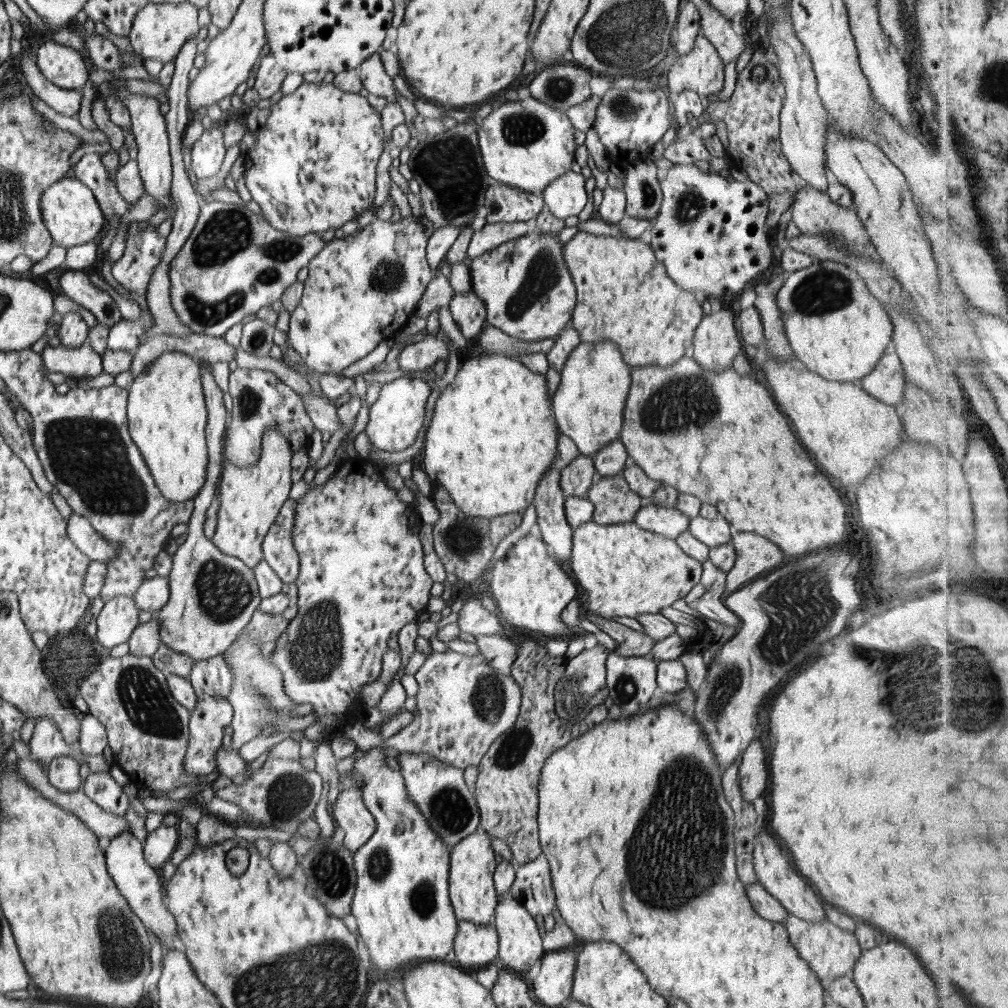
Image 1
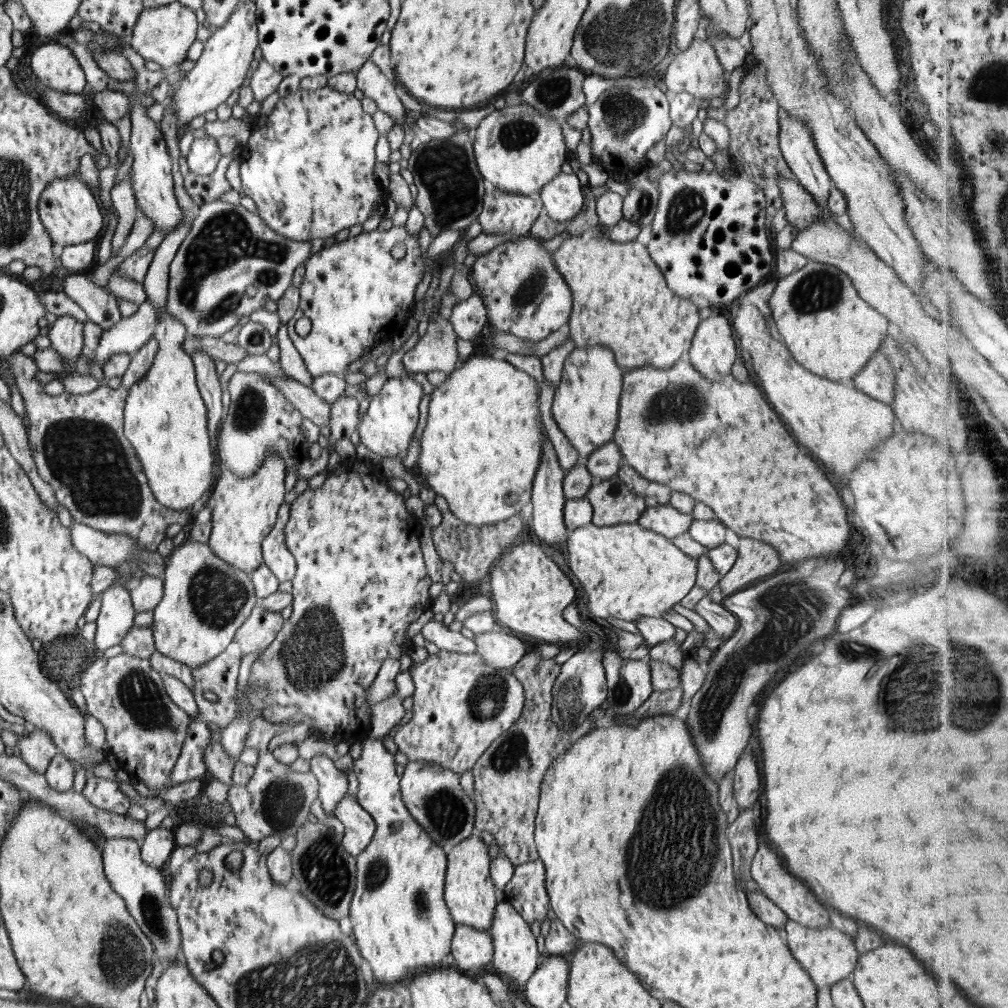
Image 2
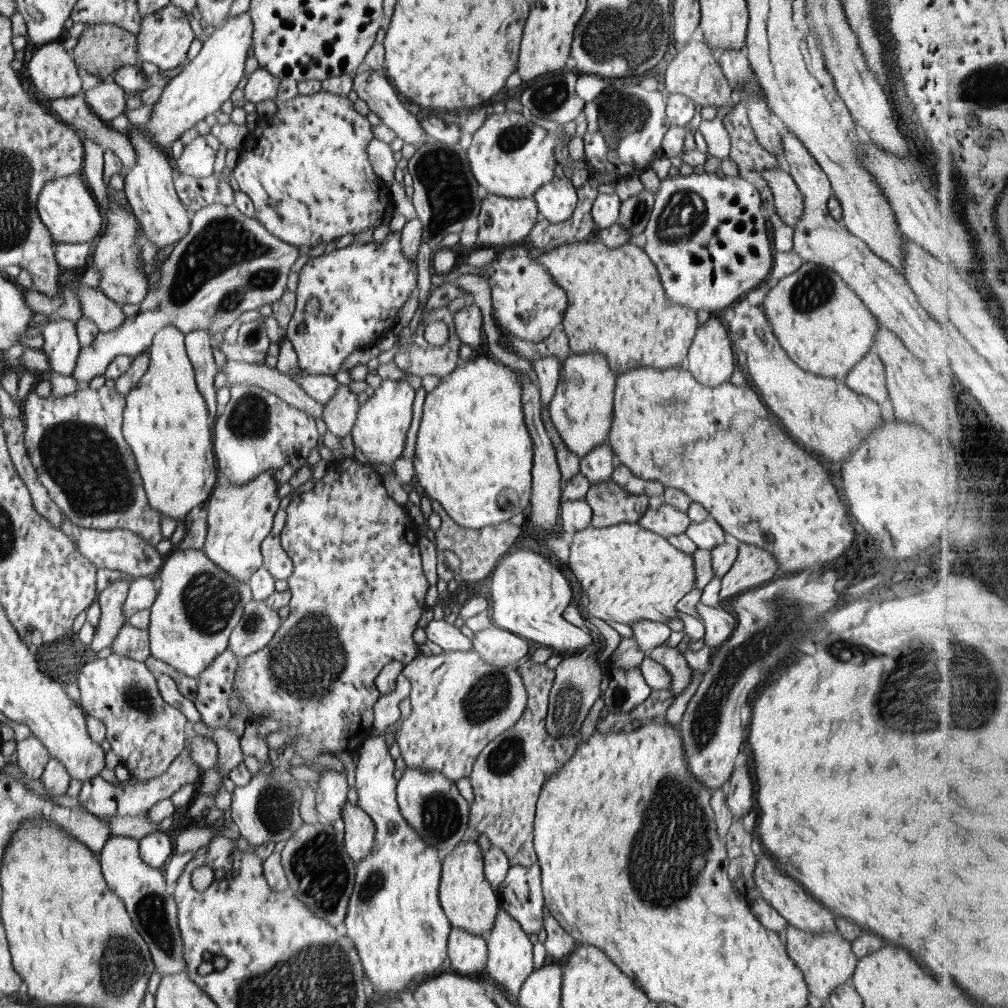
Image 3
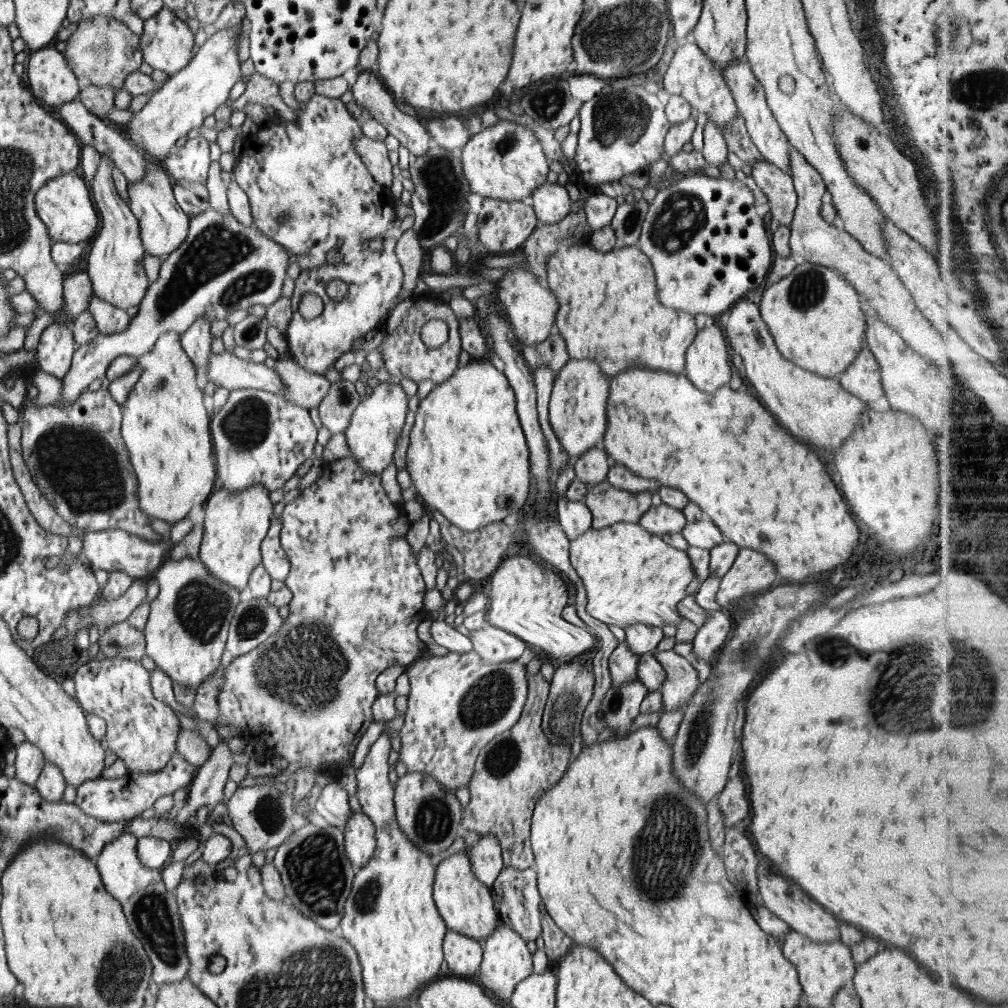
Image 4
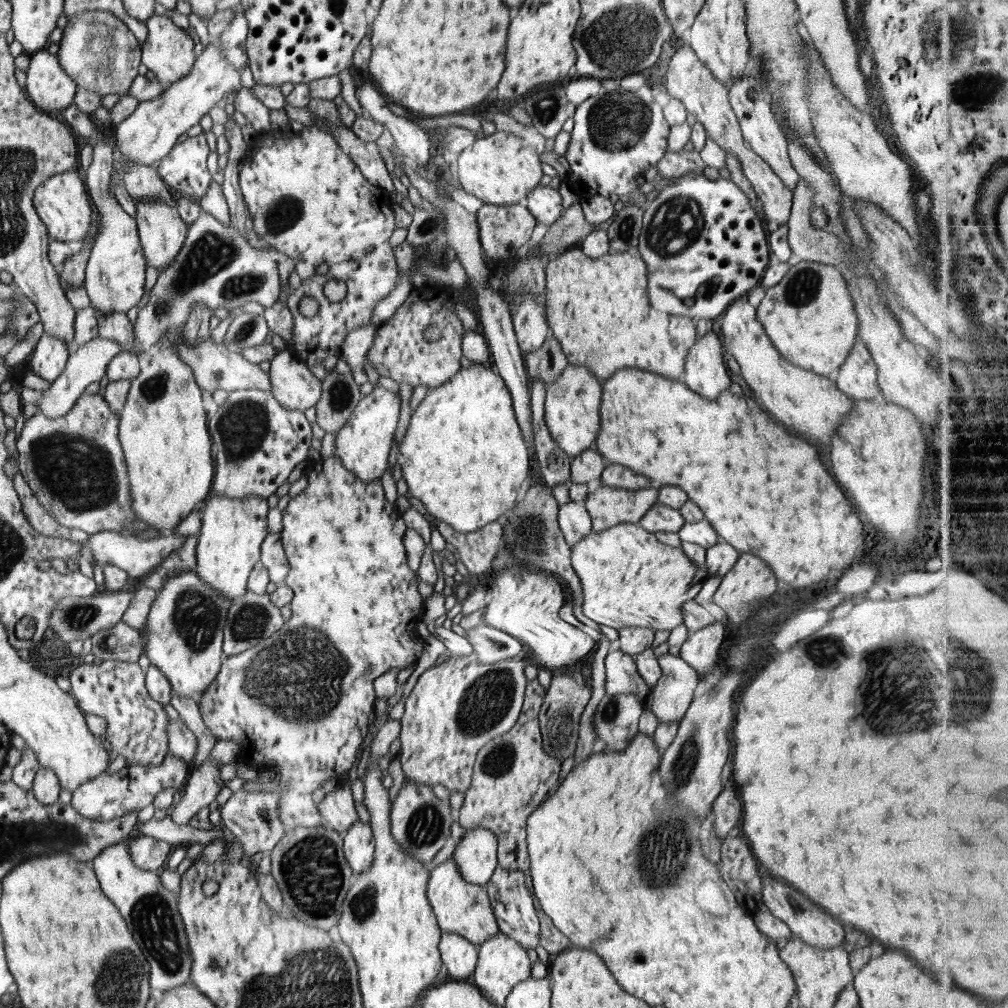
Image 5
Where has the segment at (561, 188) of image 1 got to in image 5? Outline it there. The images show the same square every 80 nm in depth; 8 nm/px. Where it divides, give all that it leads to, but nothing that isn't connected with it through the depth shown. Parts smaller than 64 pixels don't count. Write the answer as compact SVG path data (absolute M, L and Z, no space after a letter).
M538 185L527 198L526 208L534 215L537 222L550 226L563 213L562 196L551 187Z

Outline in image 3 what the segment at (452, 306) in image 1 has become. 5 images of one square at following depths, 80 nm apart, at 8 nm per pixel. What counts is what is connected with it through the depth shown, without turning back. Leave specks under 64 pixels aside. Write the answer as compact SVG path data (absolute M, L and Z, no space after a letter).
M469 301L469 305L455 312L453 321L458 338L473 350L478 350L482 344L483 330L483 316L479 306Z

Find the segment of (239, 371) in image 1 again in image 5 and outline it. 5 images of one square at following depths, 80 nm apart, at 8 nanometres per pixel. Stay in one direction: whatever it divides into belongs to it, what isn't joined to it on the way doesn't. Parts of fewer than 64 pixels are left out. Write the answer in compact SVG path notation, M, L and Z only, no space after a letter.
M246 389L235 390L217 408L216 413L208 420L208 430L211 436L211 450L215 473L211 485L211 494L226 496L232 500L246 498L246 496L262 496L268 499L285 484L292 474L292 470L303 460L315 458L312 448L312 426L306 419L303 410L287 409L272 394L272 391Z

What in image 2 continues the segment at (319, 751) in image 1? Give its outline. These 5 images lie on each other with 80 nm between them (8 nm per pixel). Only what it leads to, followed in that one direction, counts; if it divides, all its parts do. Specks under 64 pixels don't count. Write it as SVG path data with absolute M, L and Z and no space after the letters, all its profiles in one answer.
M327 753L315 755L309 764L320 785L318 800L321 800L326 814L331 814L348 792L348 777L336 767Z

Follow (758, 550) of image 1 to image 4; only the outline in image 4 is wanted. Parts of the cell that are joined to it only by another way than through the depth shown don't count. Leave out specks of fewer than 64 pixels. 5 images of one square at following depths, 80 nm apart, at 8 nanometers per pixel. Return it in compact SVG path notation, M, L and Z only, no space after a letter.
M742 548L730 570L722 577L716 595L717 603L725 612L731 613L735 610L734 606L740 608L740 602L746 597L768 590L774 580L774 564L756 550Z

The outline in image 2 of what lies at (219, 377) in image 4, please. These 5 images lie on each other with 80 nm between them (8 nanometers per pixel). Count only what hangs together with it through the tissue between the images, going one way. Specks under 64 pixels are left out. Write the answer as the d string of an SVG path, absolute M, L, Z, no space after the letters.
M261 374L273 385L276 385L285 397L316 426L324 428L329 426L331 417L331 404L320 398L308 385L302 384L295 379L280 379L268 374Z

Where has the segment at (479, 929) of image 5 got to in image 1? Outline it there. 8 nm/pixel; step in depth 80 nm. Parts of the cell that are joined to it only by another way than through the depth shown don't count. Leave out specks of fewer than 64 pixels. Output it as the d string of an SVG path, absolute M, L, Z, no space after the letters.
M478 830L463 838L450 850L449 897L459 922L473 922L478 926L491 924L494 920L499 895L493 881L497 865L496 853L490 842L490 834Z

